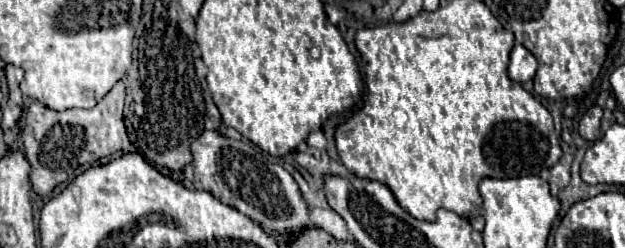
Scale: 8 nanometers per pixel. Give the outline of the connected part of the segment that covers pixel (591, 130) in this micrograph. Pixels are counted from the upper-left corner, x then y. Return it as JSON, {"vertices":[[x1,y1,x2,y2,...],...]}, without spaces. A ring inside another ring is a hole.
{"vertices":[[591,106,579,120,579,134,585,140,597,140,599,136,599,124,601,124,603,110,599,106]]}

